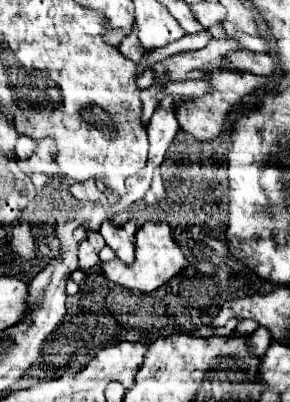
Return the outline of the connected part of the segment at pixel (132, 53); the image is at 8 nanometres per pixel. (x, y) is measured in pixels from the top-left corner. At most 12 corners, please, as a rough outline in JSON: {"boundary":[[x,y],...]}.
{"boundary":[[136,25],[122,39],[118,49],[132,61],[140,61],[142,45]]}

